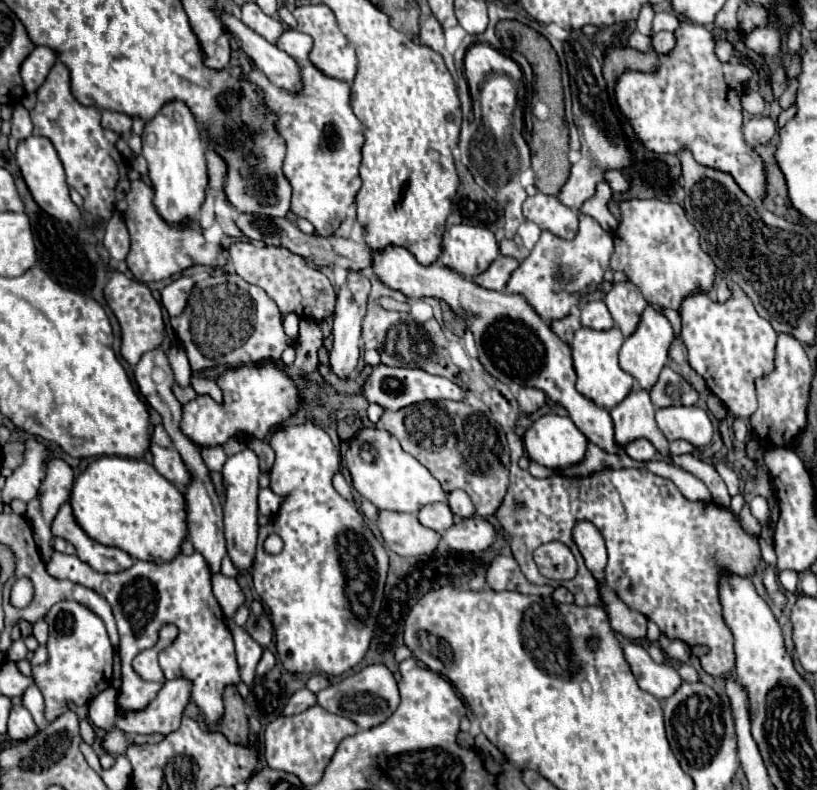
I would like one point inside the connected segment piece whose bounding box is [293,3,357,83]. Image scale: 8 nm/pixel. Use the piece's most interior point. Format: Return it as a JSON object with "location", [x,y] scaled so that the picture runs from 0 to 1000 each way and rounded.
{"location":[406,67]}

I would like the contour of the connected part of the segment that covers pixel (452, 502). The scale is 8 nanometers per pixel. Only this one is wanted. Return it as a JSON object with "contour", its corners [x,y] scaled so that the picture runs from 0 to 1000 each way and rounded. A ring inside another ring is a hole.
{"contour":[[[562,619],[550,624],[550,642],[562,654],[579,654],[581,652],[581,644],[579,644],[574,627],[569,622],[562,622]]]}

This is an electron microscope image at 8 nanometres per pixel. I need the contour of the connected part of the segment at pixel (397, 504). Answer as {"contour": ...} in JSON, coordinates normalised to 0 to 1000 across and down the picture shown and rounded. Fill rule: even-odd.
{"contour":[[[459,541],[442,543],[430,556],[422,584],[435,622],[454,634],[461,644],[510,649],[518,639],[547,632],[547,624],[540,619],[537,609],[525,599],[525,594],[518,591],[508,578],[496,573],[488,558],[474,546],[464,546]]]}

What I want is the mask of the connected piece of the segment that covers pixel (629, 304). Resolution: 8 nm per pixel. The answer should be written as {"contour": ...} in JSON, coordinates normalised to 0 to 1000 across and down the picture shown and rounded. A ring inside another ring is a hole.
{"contour":[[[772,356],[750,358],[748,368],[741,373],[741,386],[753,406],[753,411],[760,416],[765,427],[775,422],[780,414],[780,406],[792,389],[792,381],[785,376],[785,368]]]}

